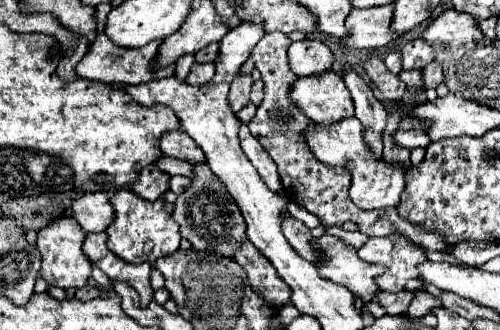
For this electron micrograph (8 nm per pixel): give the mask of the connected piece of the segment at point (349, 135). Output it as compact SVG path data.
M347 117L335 121L331 125L323 123L309 123L303 131L303 139L309 145L311 153L325 165L341 165L351 171L351 187L349 197L355 201L359 209L385 209L395 207L399 203L399 195L405 187L405 169L397 169L395 165L385 165L385 161L377 161L367 145L363 143L363 125L357 117Z

